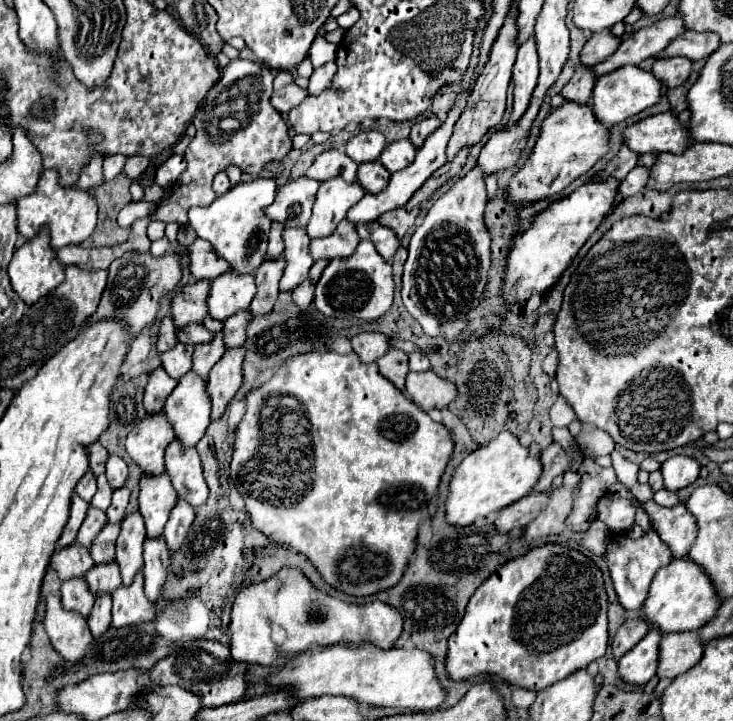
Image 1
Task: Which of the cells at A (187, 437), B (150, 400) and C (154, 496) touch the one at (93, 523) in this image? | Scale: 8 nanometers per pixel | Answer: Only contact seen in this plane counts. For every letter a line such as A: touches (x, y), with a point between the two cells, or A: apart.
A: apart
B: apart
C: apart

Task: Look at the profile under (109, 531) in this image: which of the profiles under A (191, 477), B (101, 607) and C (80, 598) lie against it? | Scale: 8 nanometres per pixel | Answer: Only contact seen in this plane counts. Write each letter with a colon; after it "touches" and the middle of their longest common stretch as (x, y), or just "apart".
A: apart
B: apart
C: apart

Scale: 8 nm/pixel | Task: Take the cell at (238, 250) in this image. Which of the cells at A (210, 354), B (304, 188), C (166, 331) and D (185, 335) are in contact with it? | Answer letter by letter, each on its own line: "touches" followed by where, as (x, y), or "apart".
A: apart
B: touches (269, 205)
C: apart
D: apart

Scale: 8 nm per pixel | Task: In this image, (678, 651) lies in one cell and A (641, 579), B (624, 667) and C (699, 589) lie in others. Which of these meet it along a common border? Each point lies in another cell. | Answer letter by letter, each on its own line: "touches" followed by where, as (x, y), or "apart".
A: apart
B: touches (657, 654)
C: touches (679, 631)

